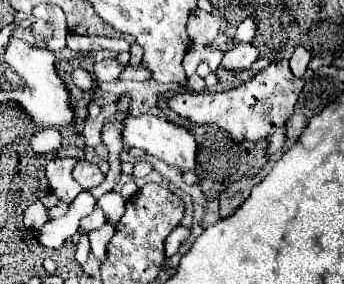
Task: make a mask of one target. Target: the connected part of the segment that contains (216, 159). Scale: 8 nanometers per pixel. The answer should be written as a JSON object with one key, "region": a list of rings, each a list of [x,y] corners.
{"region":[[[161,94],[157,98],[157,106],[165,112],[167,120],[189,128],[189,132],[195,136],[195,142],[197,142],[197,148],[199,148],[197,150],[197,170],[195,170],[195,174],[199,178],[199,186],[203,188],[203,194],[205,194],[207,200],[219,198],[219,194],[231,182],[241,180],[245,176],[255,176],[267,164],[267,144],[269,144],[269,140],[259,140],[257,144],[253,144],[251,140],[231,140],[231,132],[221,132],[215,124],[193,124],[191,120],[179,118],[167,106],[167,98],[169,98],[169,94]]]}

